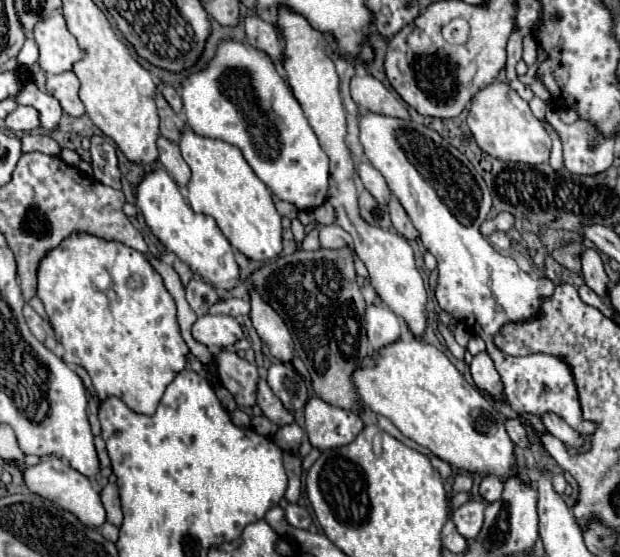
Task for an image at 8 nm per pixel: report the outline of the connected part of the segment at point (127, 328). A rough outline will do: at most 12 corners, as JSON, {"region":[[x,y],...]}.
{"region":[[73,233],[39,261],[63,361],[153,413],[187,365],[141,251]]}

